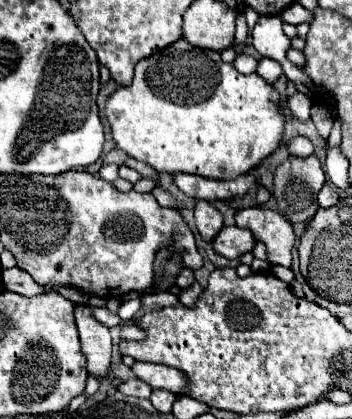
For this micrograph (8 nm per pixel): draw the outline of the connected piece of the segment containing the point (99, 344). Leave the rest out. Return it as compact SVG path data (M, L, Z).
M85 304L75 306L75 324L81 338L81 348L87 358L89 374L105 378L111 366L111 334L109 328L95 320L93 310Z

